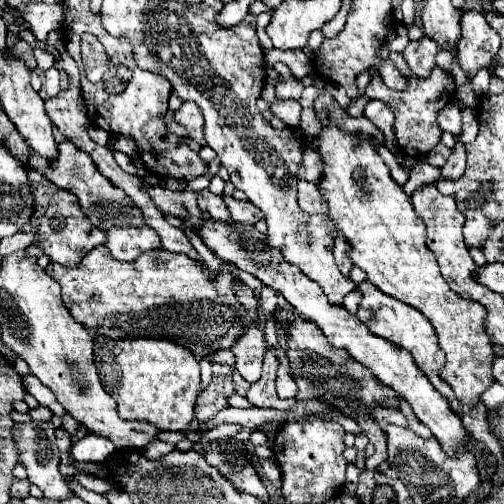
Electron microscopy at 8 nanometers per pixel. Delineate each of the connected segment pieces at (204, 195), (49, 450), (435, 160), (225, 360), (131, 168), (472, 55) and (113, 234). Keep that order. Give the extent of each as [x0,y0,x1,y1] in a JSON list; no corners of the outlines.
[[197,190,233,224],[13,422,73,500],[425,143,451,167],[205,350,235,366],[112,151,135,175],[459,12,499,78],[105,226,161,262]]

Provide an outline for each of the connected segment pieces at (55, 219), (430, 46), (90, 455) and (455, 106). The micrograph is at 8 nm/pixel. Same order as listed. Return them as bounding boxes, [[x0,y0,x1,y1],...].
[[39,190,105,264],[403,36,439,78],[71,434,115,464],[437,100,461,136]]

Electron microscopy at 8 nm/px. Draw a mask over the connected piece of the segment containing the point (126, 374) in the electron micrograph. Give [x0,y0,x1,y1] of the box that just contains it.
[93,336,199,430]

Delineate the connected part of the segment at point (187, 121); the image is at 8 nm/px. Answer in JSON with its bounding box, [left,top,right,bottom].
[175,102,205,146]

